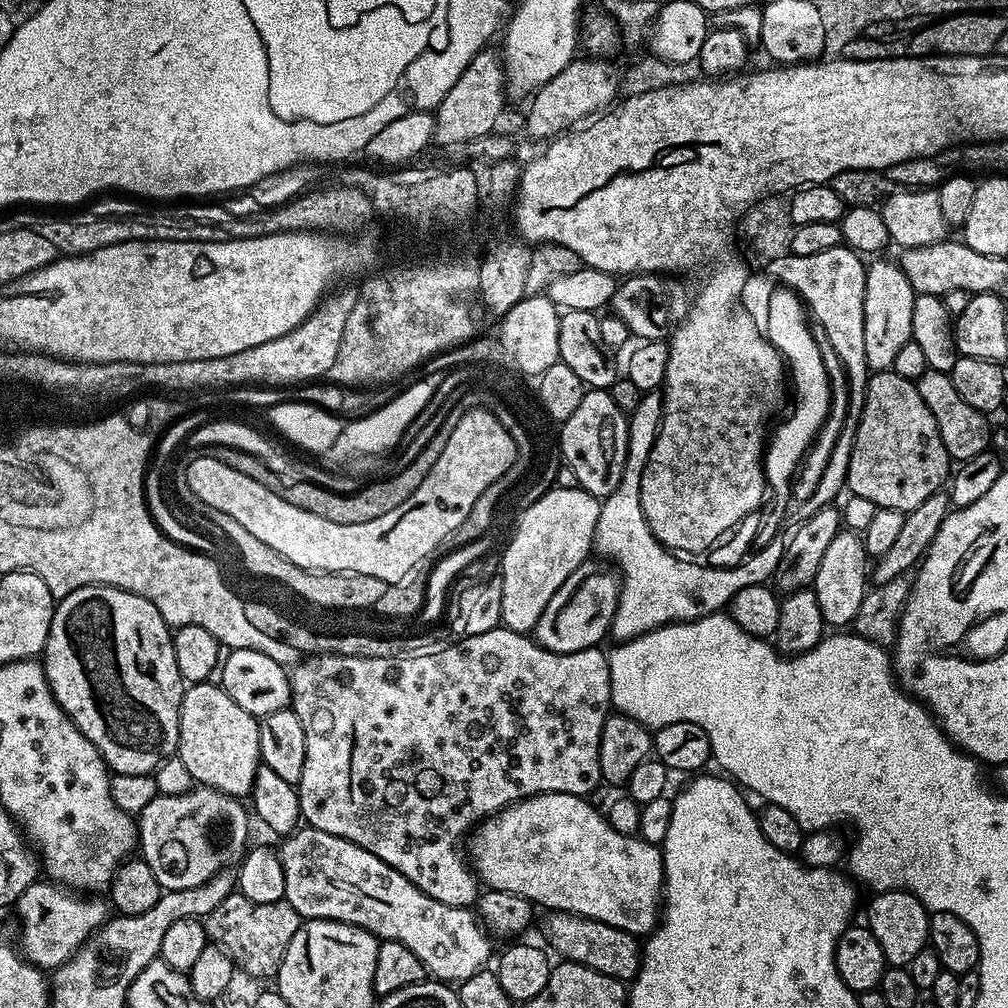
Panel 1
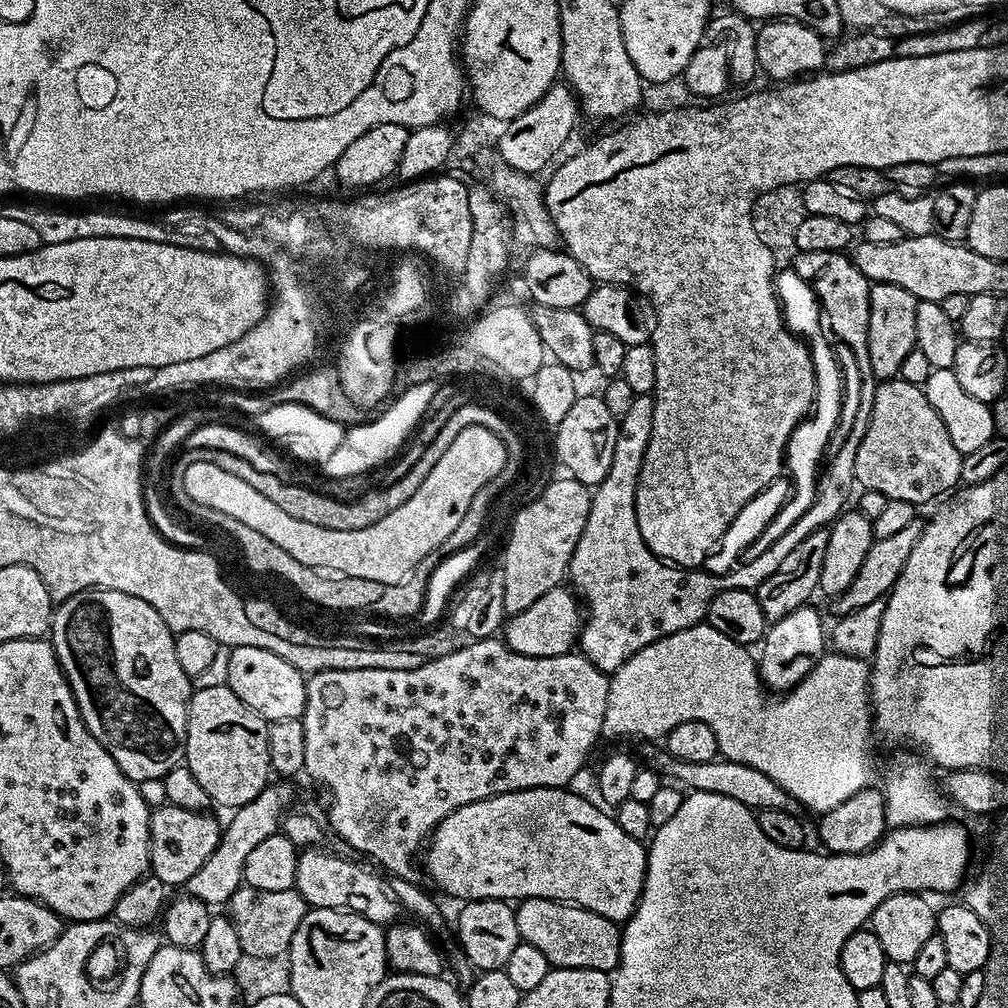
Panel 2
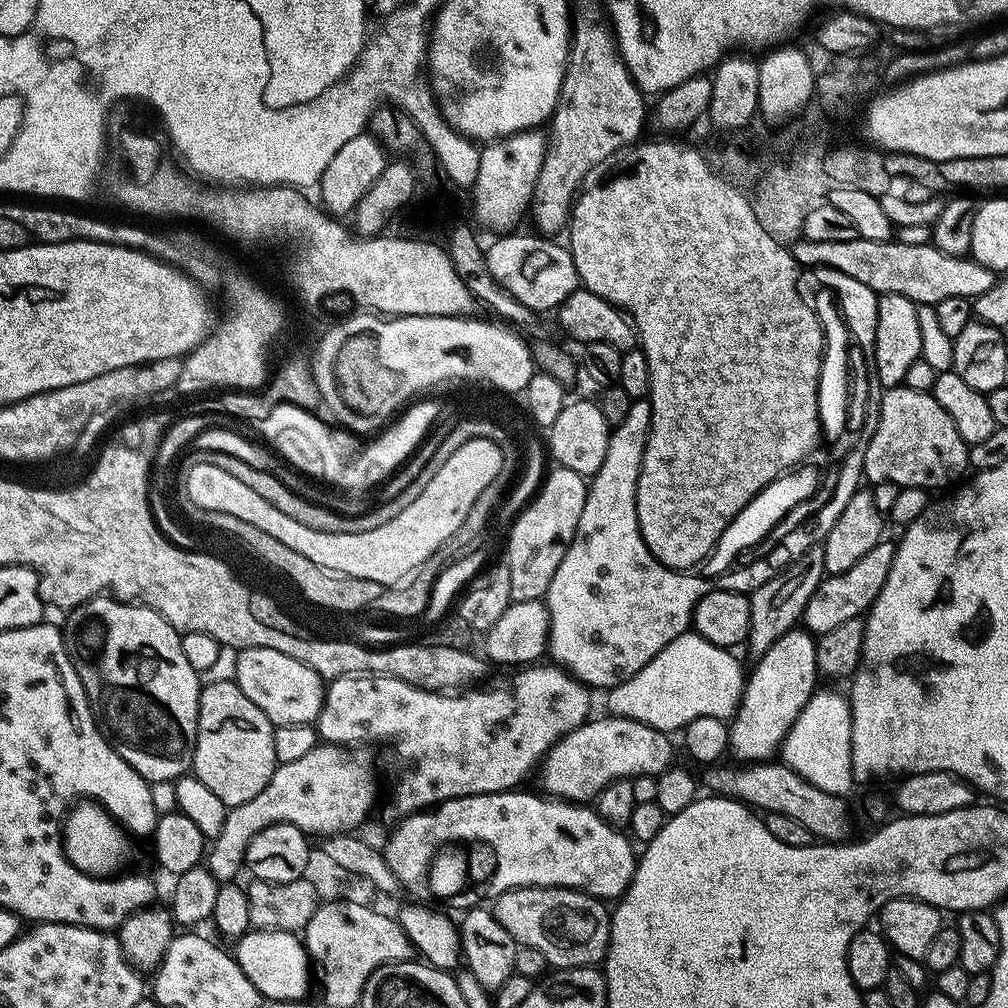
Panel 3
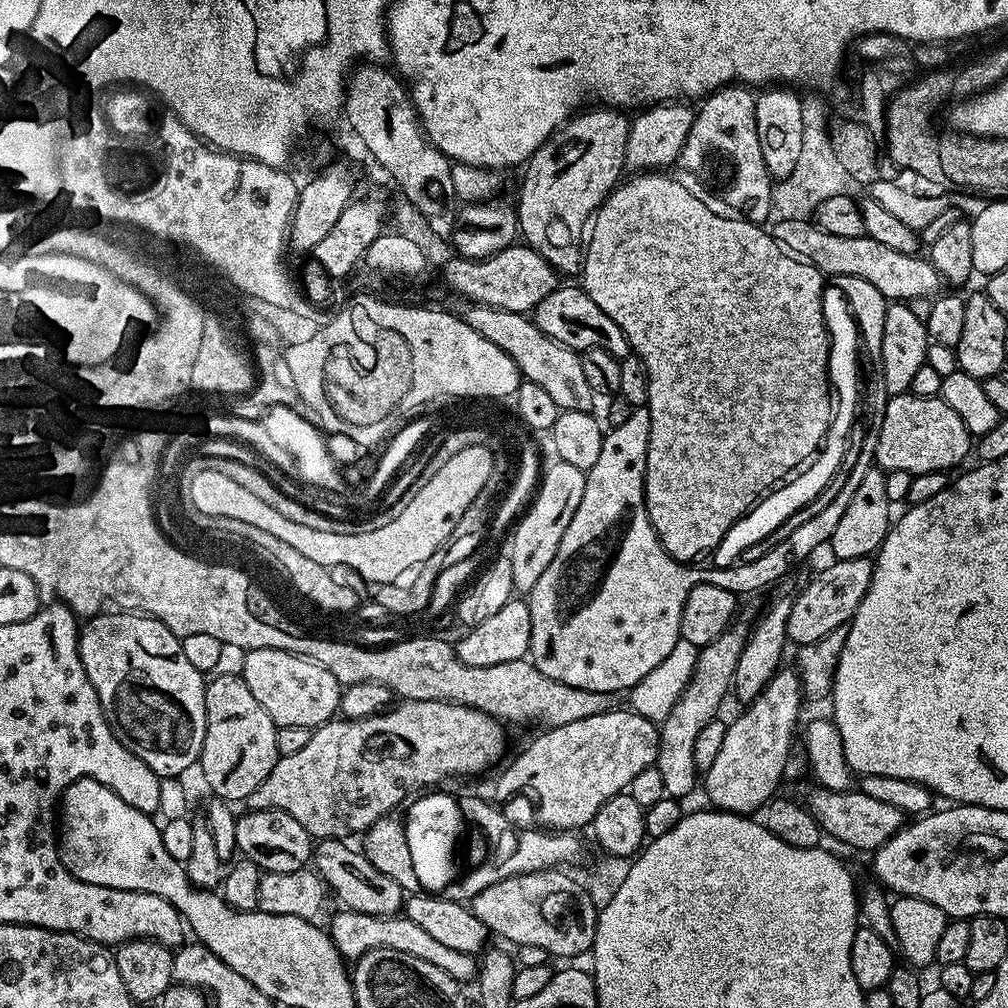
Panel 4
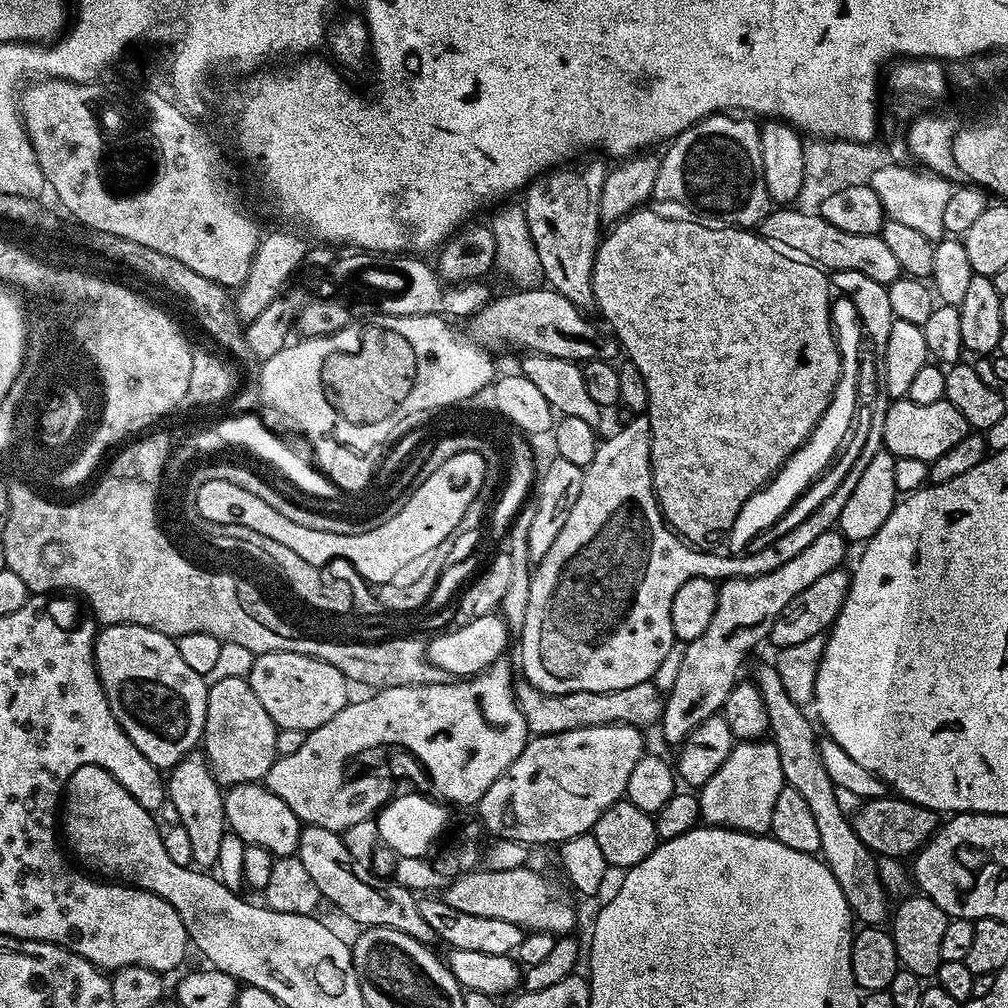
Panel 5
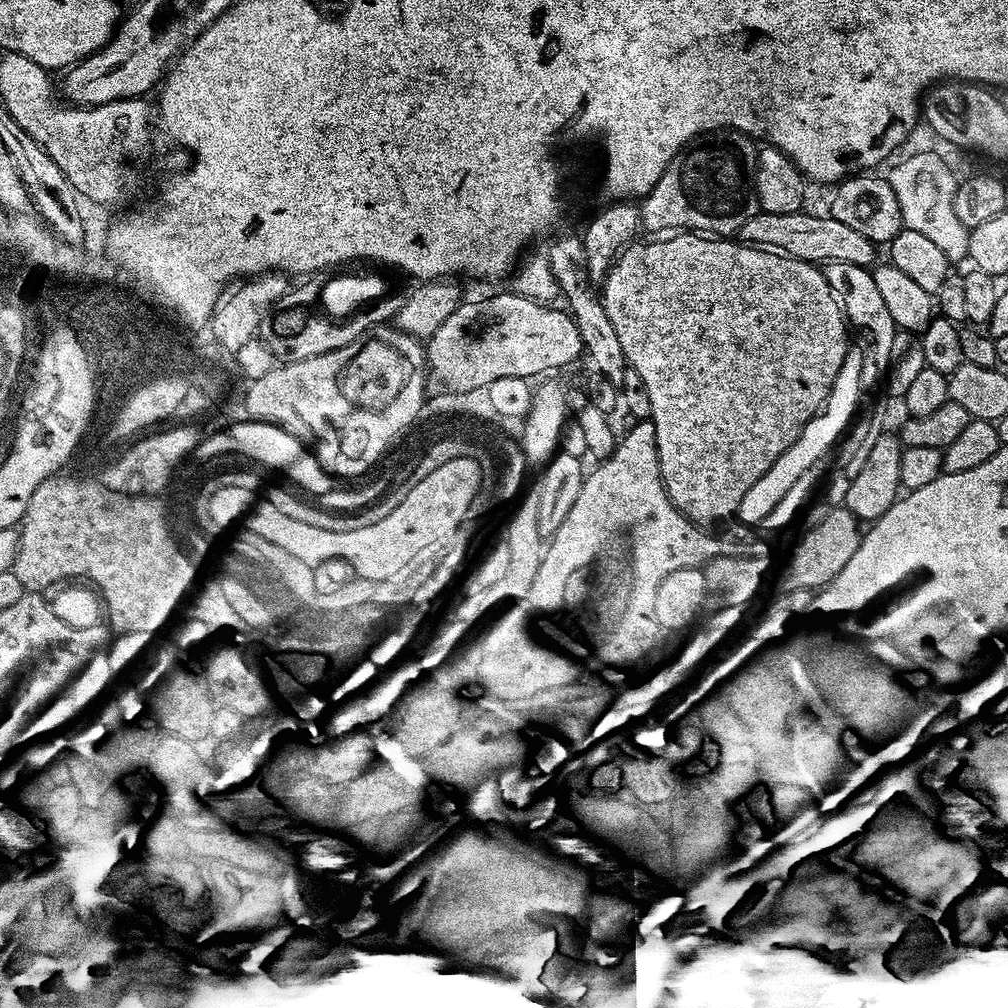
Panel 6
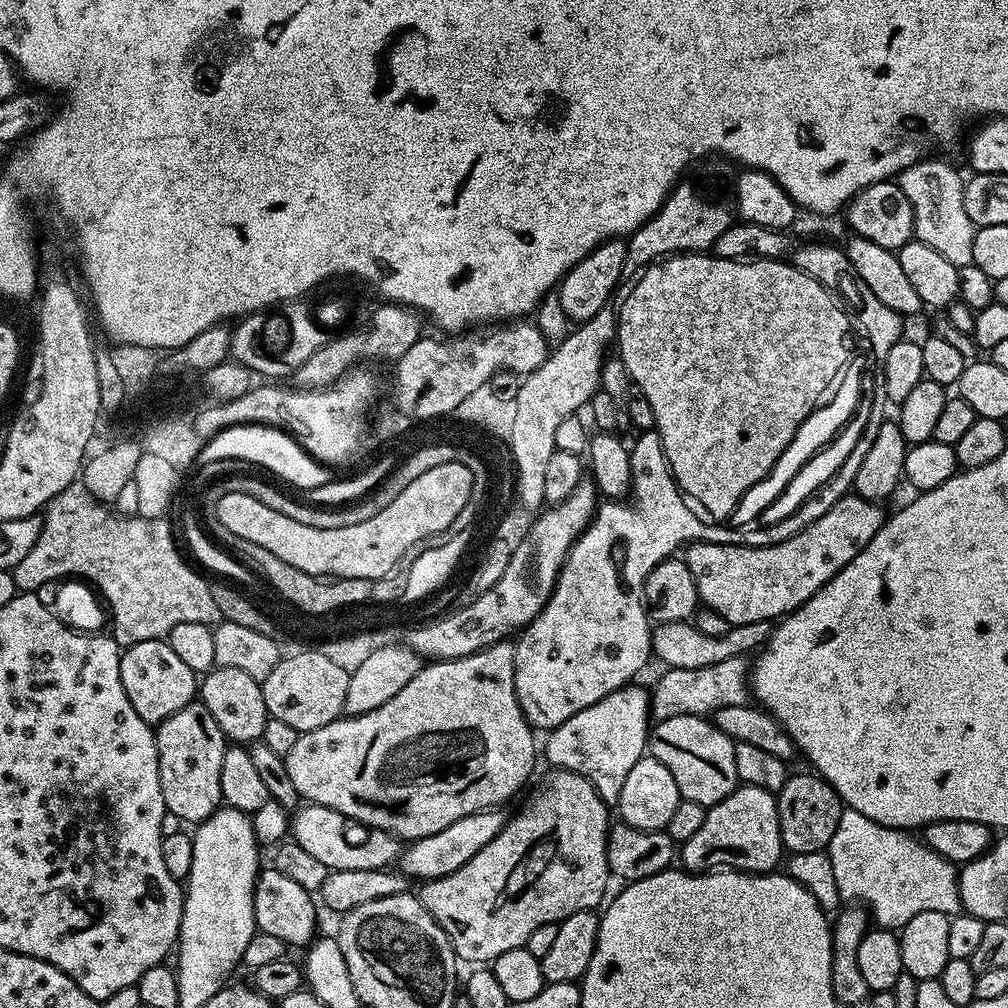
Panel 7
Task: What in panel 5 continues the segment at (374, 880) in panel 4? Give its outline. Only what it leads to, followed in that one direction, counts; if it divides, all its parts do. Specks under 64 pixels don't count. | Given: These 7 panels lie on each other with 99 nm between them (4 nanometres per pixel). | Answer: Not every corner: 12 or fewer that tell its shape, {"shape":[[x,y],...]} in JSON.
{"shape":[[305,825],[296,855],[359,927],[439,936],[417,895],[392,878],[356,875],[335,829]]}

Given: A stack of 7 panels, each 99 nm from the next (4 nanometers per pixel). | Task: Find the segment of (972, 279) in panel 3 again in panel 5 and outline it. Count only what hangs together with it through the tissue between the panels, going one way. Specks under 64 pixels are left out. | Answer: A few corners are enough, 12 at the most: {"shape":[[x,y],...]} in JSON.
{"shape":[[780,206],[765,240],[832,272],[901,279],[880,235],[846,234],[820,215]]}

